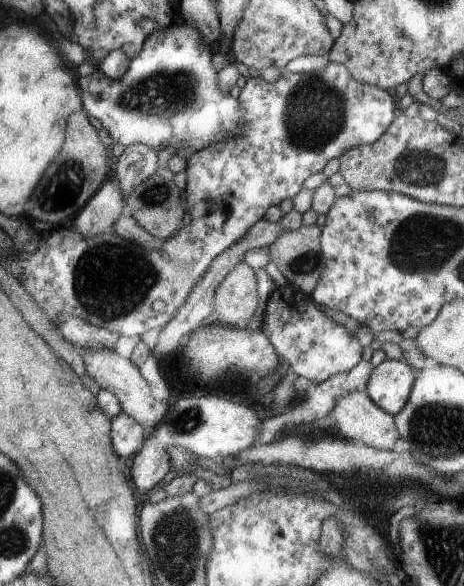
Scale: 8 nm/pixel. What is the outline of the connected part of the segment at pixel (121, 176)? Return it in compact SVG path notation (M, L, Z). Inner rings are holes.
M133 144L120 155L113 175L124 191L125 199L146 179L160 173L159 154L145 144Z

